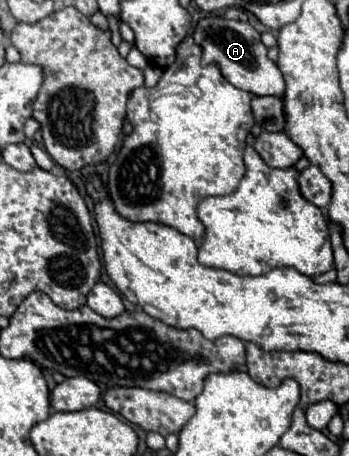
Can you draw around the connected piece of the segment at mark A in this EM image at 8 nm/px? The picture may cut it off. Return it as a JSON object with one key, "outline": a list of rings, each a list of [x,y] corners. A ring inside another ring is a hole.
{"outline":[[[210,16],[198,22],[192,38],[202,46],[202,64],[218,64],[224,78],[236,88],[254,96],[284,96],[284,82],[280,80],[282,74],[278,72],[278,66],[266,56],[266,46],[260,42],[260,34],[248,22]]]}

